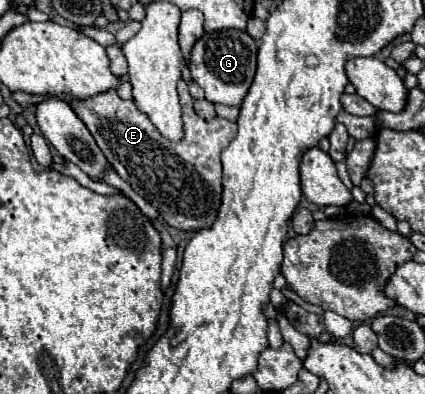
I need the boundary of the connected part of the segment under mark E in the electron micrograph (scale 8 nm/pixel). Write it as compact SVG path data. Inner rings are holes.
M183 79L179 81L177 91L181 97L185 129L185 137L177 143L161 137L149 117L143 115L133 101L123 101L115 91L105 91L89 101L73 99L71 105L119 177L123 177L145 201L149 201L171 227L199 231L209 227L217 217L223 191L219 155L237 135L237 125L221 117L211 121L197 117L193 111L193 99Z

